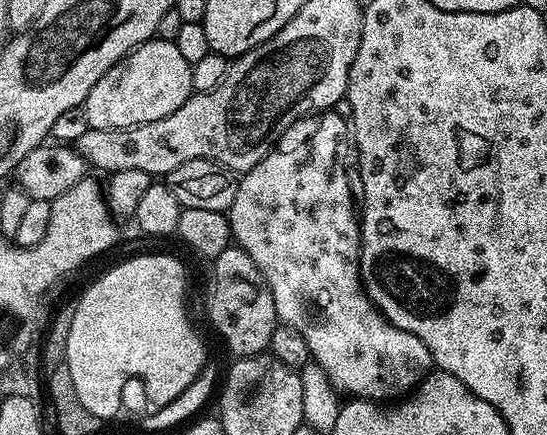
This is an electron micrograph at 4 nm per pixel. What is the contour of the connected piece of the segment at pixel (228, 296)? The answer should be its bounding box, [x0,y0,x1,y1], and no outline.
[206,245,279,356]

